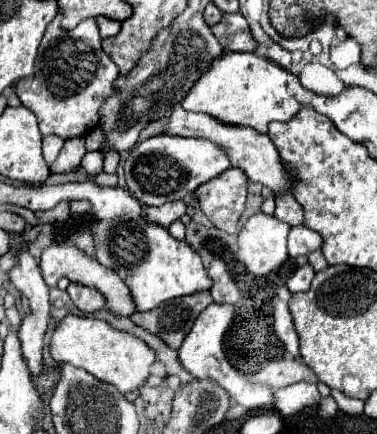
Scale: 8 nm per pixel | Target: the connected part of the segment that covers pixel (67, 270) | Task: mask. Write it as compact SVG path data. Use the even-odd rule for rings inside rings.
M54 243L54 245L50 245L48 249L44 249L44 251L42 251L42 257L40 257L40 269L42 269L44 281L46 281L50 287L54 287L60 277L68 277L70 281L96 287L96 289L106 297L108 307L110 307L114 313L118 313L118 315L126 315L126 317L128 317L130 313L136 311L136 307L134 307L132 299L130 299L130 291L128 291L128 287L120 281L120 277L118 277L112 269L102 267L96 259L86 257L86 255L84 255L80 249L76 249L72 243Z

